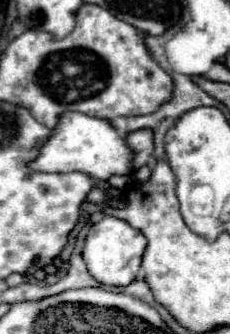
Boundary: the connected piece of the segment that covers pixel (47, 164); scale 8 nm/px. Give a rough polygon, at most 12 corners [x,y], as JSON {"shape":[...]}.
{"shape":[[63,114],[31,164],[97,180],[131,174],[109,120]]}

